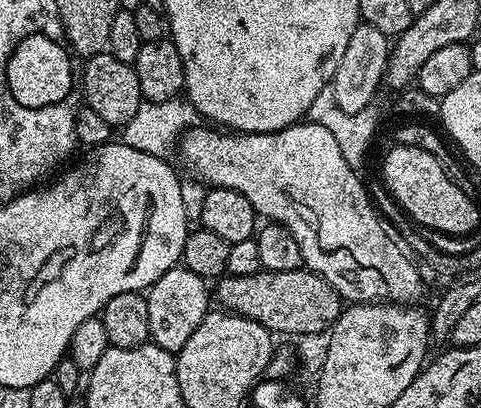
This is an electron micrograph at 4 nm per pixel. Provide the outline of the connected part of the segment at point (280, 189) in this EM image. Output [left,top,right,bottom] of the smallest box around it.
[180,122,424,305]

